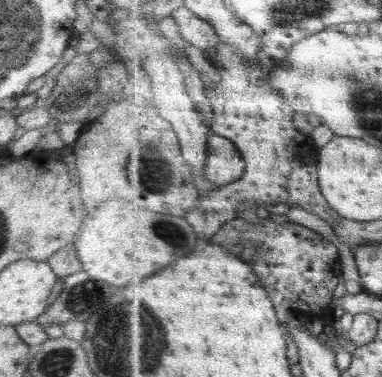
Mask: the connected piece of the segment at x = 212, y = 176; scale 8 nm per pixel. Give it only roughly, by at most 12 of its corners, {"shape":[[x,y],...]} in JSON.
{"shape":[[209,137],[206,177],[217,187],[240,182],[247,161],[227,137]]}

